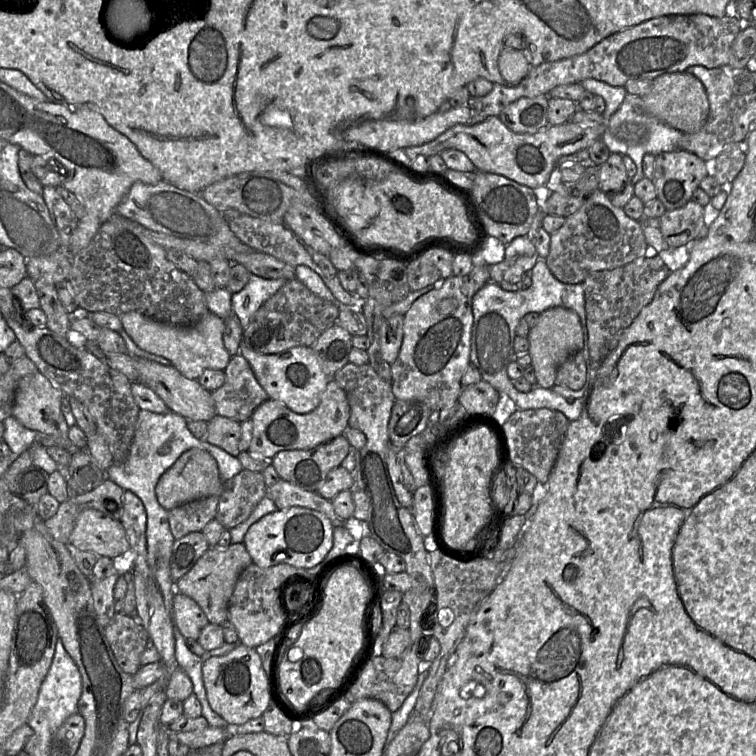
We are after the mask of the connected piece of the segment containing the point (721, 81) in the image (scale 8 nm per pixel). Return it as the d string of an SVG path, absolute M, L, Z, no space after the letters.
M700 65L688 67L685 72L703 84L709 102L708 119L714 118L733 96L733 74L727 68L708 69Z

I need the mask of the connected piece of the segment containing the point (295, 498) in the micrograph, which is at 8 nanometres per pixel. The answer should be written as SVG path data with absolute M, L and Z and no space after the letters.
M280 480L266 490L266 497L271 499L278 509L304 507L324 514L333 527L344 527L344 520L335 515L331 500L324 499L317 492L304 490L287 481Z

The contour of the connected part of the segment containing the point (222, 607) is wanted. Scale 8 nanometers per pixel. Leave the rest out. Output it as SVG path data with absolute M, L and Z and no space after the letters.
M243 543L230 544L226 548L210 547L193 567L175 582L175 593L193 599L206 615L208 622L222 625L228 620L228 602L240 573L252 564Z

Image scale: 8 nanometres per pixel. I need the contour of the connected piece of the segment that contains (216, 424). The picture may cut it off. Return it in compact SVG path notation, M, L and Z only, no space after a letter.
M216 415L207 422L205 441L215 445L228 454L238 457L241 453L239 442L241 438L241 423L233 419Z

